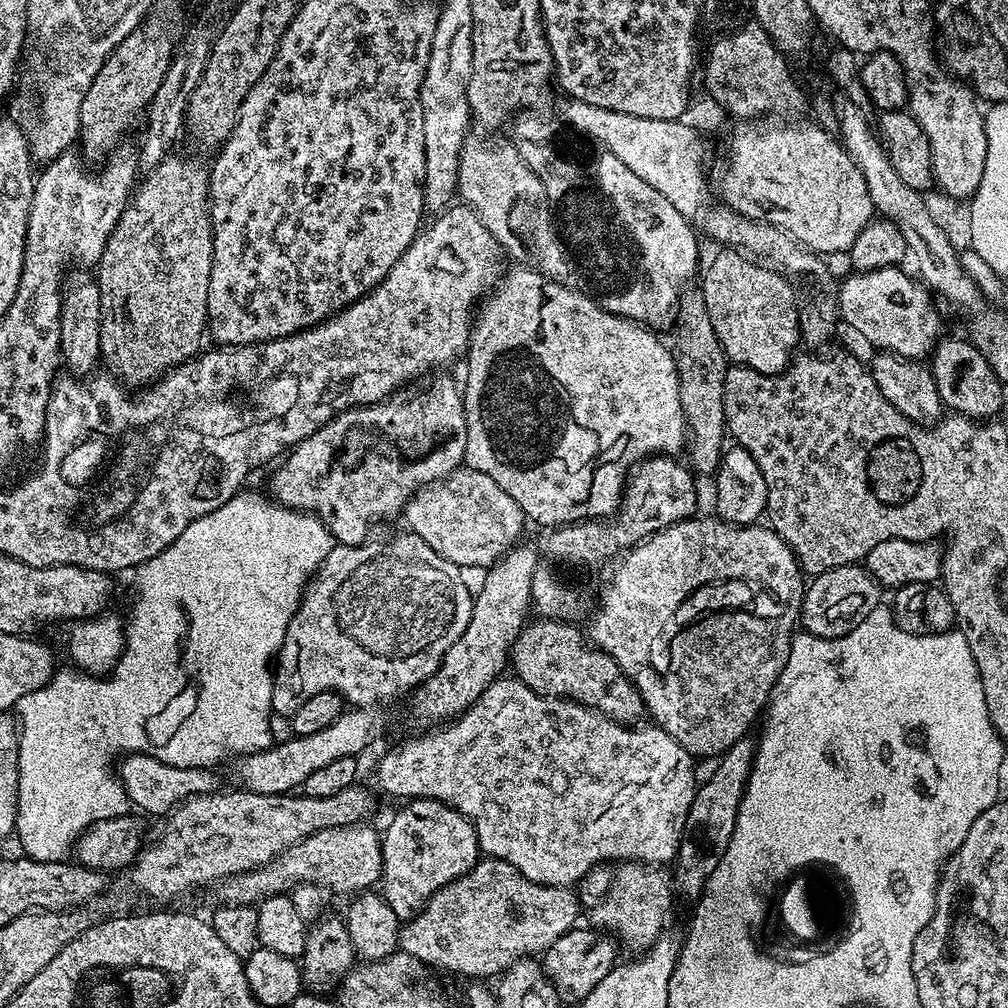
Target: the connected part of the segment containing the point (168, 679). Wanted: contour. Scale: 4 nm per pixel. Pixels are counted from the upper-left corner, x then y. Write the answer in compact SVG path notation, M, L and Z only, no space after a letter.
M244 490L244 491L241 491L241 492L240 492L240 493L239 493L239 494L238 494L238 495L236 495L236 497L235 497L235 498L234 498L234 499L233 499L233 500L231 500L231 501L230 501L230 502L226 502L226 503L225 503L225 504L223 504L223 505L222 505L222 507L221 507L221 508L219 508L219 509L218 509L218 510L214 510L214 511L213 511L213 512L211 512L211 513L210 513L210 514L206 514L206 515L205 515L205 516L203 516L203 517L202 517L202 518L198 518L198 519L197 519L197 520L195 520L195 521L194 521L194 522L190 522L190 526L186 526L186 530L182 530L182 534L178 534L178 538L177 538L177 539L176 539L176 541L174 541L174 543L172 543L172 544L171 544L171 545L170 545L170 546L166 546L166 550L162 550L162 551L161 551L161 552L159 552L159 554L157 554L157 556L155 556L155 557L154 557L154 558L150 558L150 559L149 559L149 560L147 560L147 561L146 561L146 562L142 562L142 563L141 563L141 564L138 564L138 565L136 565L136 567L135 567L135 569L134 569L134 575L136 575L136 588L137 588L137 590L138 590L138 591L140 591L140 592L141 592L141 596L140 596L140 597L138 597L138 598L137 598L137 600L136 600L136 609L134 609L134 610L133 610L133 612L132 612L132 617L130 617L130 618L129 618L129 617L127 617L127 620L126 620L126 639L125 639L125 642L124 642L124 653L123 653L123 654L122 654L122 655L120 655L120 660L119 660L119 662L117 662L117 663L116 663L116 667L115 667L115 668L113 668L113 669L111 669L111 672L110 672L110 675L109 675L109 676L108 676L108 677L107 677L107 678L97 678L97 677L96 677L96 676L95 676L95 675L92 675L92 674L85 674L85 673L83 673L83 672L81 672L81 671L79 671L79 670L71 670L71 671L72 671L72 672L62 672L62 670L60 670L60 671L57 671L57 672L56 672L56 673L55 673L55 676L54 676L54 678L53 678L53 679L52 679L52 681L51 681L51 683L48 683L48 684L47 684L47 685L45 685L45 687L44 687L44 688L42 688L42 689L38 689L38 690L34 690L34 692L33 692L33 693L32 693L32 694L26 694L26 696L25 696L25 697L22 697L22 699L20 699L20 700L19 700L19 701L17 701L17 703L16 703L16 704L15 704L15 707L14 707L14 712L15 712L15 715L16 715L16 716L17 716L17 717L18 717L18 724L19 724L19 728L18 728L18 731L19 731L19 733L20 733L20 749L19 749L19 750L18 750L18 770L19 770L19 771L20 771L20 777L19 777L19 778L18 778L18 806L17 806L17 807L16 807L16 830L15 830L15 833L14 833L14 836L15 836L15 839L17 839L17 838L18 838L18 839L20 839L20 844L21 844L21 846L22 846L22 847L24 847L24 852L23 852L23 855L24 855L24 856L25 856L25 857L27 857L27 859L29 859L29 860L37 860L37 861L38 861L38 862L54 862L54 861L55 861L55 860L64 860L64 859L65 859L65 857L67 857L67 855L66 855L66 854L67 854L67 852L68 852L68 855L69 855L69 853L71 853L71 852L72 852L72 851L73 851L73 848L74 848L74 845L75 845L75 843L76 843L76 841L77 841L77 840L79 840L79 839L80 839L80 835L82 835L82 834L83 834L83 832L84 832L84 831L86 831L86 829L87 829L87 828L89 828L89 827L90 827L90 826L91 826L91 825L92 825L92 824L97 824L97 823L98 823L98 821L99 821L99 820L112 820L112 819L114 819L114 818L115 818L115 816L123 816L123 815L125 815L125 813L127 813L127 812L128 812L128 811L129 811L129 808L130 808L130 801L129 801L129 799L128 799L128 795L127 795L127 794L126 794L126 790L125 790L125 789L124 789L124 787L123 787L123 786L122 786L122 782L121 782L121 781L120 781L120 778L119 778L119 775L118 775L118 772L117 772L117 769L116 769L116 768L115 768L115 767L114 767L114 760L113 760L113 764L112 764L112 756L116 756L116 755L117 755L117 756L116 756L116 757L119 757L119 756L120 756L120 755L121 755L121 754L127 754L127 753L130 753L130 752L146 752L146 753L149 753L149 754L150 754L150 755L152 755L152 756L153 756L153 757L154 757L154 758L158 758L158 759L159 759L159 760L161 760L161 761L162 761L162 762L166 762L166 763L167 763L167 764L169 764L169 765L170 765L170 766L178 766L178 767L179 767L179 768L212 768L212 767L213 767L213 766L216 766L216 763L218 763L218 762L219 762L219 760L224 760L224 759L226 759L226 758L227 758L227 756L233 756L233 758L239 758L239 757L241 757L241 756L246 756L246 755L248 755L248 753L249 753L249 752L264 752L264 751L266 751L266 749L268 749L268 748L270 748L270 747L272 747L272 745L273 745L273 743L274 743L274 737L272 737L272 720L273 720L273 721L274 721L274 713L273 713L273 710L272 710L272 674L273 674L273 671L274 671L274 661L275 661L275 659L276 659L276 657L277 657L277 655L278 655L278 653L279 653L279 650L280 650L280 647L281 647L281 646L282 646L282 642L283 642L283 641L284 641L284 639L285 639L285 638L286 638L286 630L287 630L287 629L288 629L288 627L289 627L289 626L290 626L290 622L291 622L291 621L292 621L292 619L293 619L293 618L294 618L294 614L295 614L295 613L296 613L296 611L298 611L298 609L300 609L300 600L301 600L301 598L302 598L302 597L304 597L304 590L305 590L305 588L307 588L307 586L308 586L308 581L309 581L309 580L311 580L311 579L312 579L312 577L313 577L313 576L315 576L315 574L316 574L316 571L317 571L317 570L319 570L319 568L320 568L320 563L322 563L322 561L323 561L323 560L324 560L324 559L325 559L325 558L327 558L327 557L328 557L328 555L329 555L329 554L330 554L330 550L331 550L331 549L332 549L332 548L333 548L333 546L334 546L334 541L333 541L333 538L332 538L332 536L331 536L331 535L330 535L330 533L328 533L328 528L327 528L327 527L326 527L326 526L325 526L325 525L324 525L324 524L323 524L323 523L322 523L322 522L321 522L321 521L320 521L320 519L318 519L318 518L317 518L317 516L313 516L313 515L312 515L312 513L310 513L310 512L297 512L297 511L296 511L296 509L294 509L294 508L285 508L285 507L284 507L284 505L282 505L282 504L278 504L278 503L276 503L276 501L275 501L275 500L273 500L273 499L271 499L271 498L269 498L269 497L268 497L268 496L267 496L267 495L264 495L264 496L259 496L259 494L258 494L258 493L256 493L256 492L247 492L247 490Z

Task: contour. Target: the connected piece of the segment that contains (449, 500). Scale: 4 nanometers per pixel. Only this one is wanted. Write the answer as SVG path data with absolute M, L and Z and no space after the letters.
M467 466L457 468L438 484L420 489L413 496L412 501L404 507L402 520L408 523L407 527L413 534L422 538L426 546L430 546L430 550L442 554L442 558L454 562L461 570L491 568L500 557L516 547L523 537L520 535L523 534L524 523L526 523L526 517L518 506L518 502L514 502L514 498L510 498L510 494L506 494L506 490L502 490L502 486L494 482L494 478Z

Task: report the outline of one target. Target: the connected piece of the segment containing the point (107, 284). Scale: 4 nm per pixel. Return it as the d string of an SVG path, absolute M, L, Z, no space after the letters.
M168 155L153 172L143 177L124 207L118 226L110 234L98 265L102 302L100 359L109 373L115 374L132 390L143 389L196 356L202 348L200 339L205 339L208 327L210 266L214 258L208 213L210 172L198 161L176 155Z

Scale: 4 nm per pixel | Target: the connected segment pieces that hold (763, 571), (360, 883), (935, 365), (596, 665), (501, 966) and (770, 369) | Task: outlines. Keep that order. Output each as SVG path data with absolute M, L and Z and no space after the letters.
M693 518L672 524L649 536L643 544L623 553L620 584L642 586L642 600L670 600L670 615L686 598L690 598L705 584L724 580L757 580L765 584L782 603L788 604L787 615L800 615L800 601L804 598L805 577L790 546L771 526L728 524L719 518Z
M368 822L347 824L341 828L327 828L312 832L294 846L290 846L275 860L261 868L231 876L219 885L220 900L225 904L259 905L267 896L283 896L300 884L315 884L318 889L359 894L379 885L382 874L382 836Z
M941 338L930 353L930 367L938 394L945 409L953 413L969 416L972 420L999 417L1000 407L1004 404L1005 385L994 374L990 362L986 362L984 355L973 346L971 339L963 339Z
M543 618L535 622L525 623L510 653L511 667L516 667L515 675L523 684L543 696L577 700L619 724L632 726L645 719L640 688L628 681L629 677L620 671L610 654L586 642L582 632L571 623Z
M481 858L462 878L450 882L428 899L428 904L414 919L400 930L399 951L410 954L413 961L429 964L432 968L445 968L468 978L499 977L507 972L515 960L535 957L549 948L562 934L577 927L581 919L580 897L571 887L559 888L530 882L510 862Z
M720 250L716 257L708 264L708 269L704 272L704 284L702 283L702 291L704 293L704 301L706 302L706 314L710 314L710 326L714 326L714 334L718 338L718 342L722 346L725 357L733 365L743 366L745 368L753 368L767 376L773 376L776 372L783 372L794 359L794 353L797 351L796 343L801 343L800 335L800 309L798 307L798 296L792 293L789 277L771 269L765 268L763 264L749 258L745 253L739 250Z

